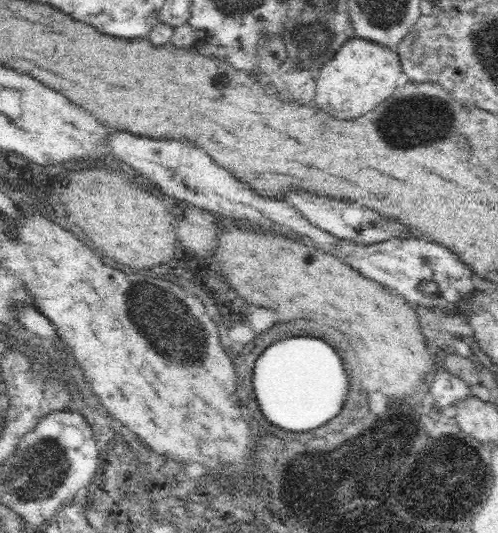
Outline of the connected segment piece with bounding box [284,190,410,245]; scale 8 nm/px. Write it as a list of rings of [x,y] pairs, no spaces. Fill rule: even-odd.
[[[288,190],[284,192],[286,200],[312,224],[316,225],[322,230],[334,233],[338,238],[350,241],[352,243],[359,243],[364,245],[372,245],[380,243],[394,235],[408,235],[408,231],[400,230],[402,226],[398,224],[388,224],[390,221],[378,218],[378,214],[360,208],[358,204],[340,204],[340,202],[330,202],[330,198],[320,198],[320,196],[312,196],[308,190]],[[312,202],[312,204],[310,204]]]

